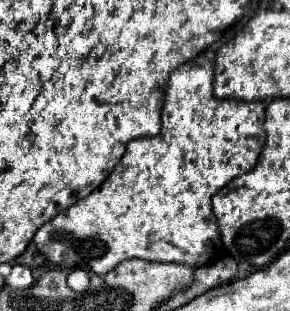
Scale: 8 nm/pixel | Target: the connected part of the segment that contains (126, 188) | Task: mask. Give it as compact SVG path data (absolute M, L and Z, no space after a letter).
M196 57L186 65L174 69L170 75L164 107L162 129L156 137L142 137L130 141L120 163L108 179L88 197L70 205L52 221L42 225L34 235L34 245L48 263L56 267L88 267L104 275L126 259L146 259L158 263L182 263L192 267L212 265L226 255L218 233L216 217L212 213L212 195L228 185L234 177L250 171L264 147L264 103L246 103L236 99L220 101L212 95L214 69L204 57Z

